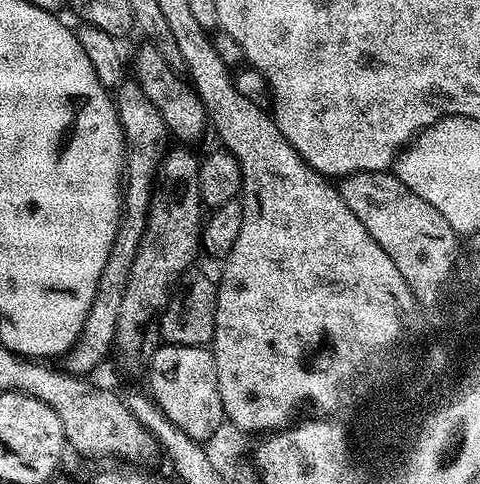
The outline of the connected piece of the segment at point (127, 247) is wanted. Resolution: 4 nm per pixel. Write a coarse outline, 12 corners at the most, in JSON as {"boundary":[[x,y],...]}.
{"boundary":[[120,98],[127,146],[119,228],[79,339],[76,377],[115,346],[131,266],[169,150],[162,113]]}

